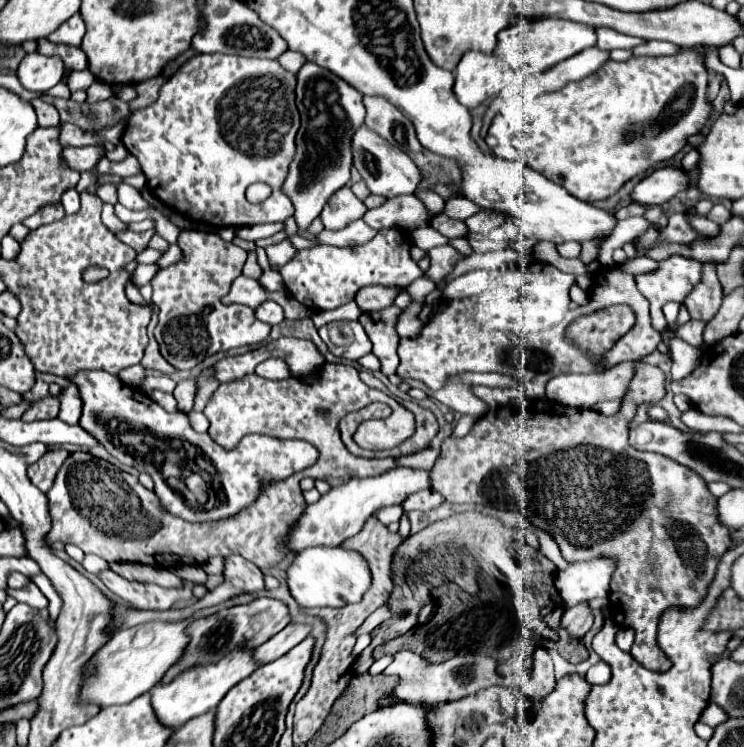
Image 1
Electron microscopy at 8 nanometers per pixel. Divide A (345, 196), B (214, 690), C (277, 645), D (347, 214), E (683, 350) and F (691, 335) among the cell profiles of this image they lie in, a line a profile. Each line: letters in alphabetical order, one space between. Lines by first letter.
A D
B
C
E
F

